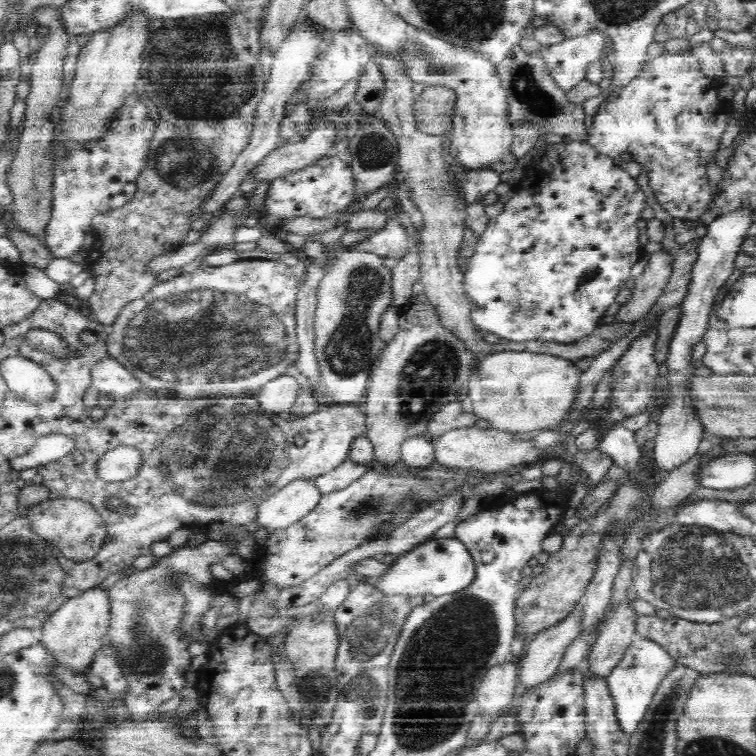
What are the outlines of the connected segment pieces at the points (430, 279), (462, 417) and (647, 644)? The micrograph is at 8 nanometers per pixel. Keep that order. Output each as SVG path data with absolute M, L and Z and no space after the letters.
M367 43L371 62L376 63L378 73L384 80L384 96L380 104L380 117L384 118L390 126L390 130L398 138L400 149L398 160L398 172L401 177L406 177L406 186L411 188L413 202L417 210L421 212L424 220L424 230L420 232L422 240L422 252L420 255L420 266L422 269L422 280L420 287L426 293L429 303L433 306L439 323L453 334L464 345L464 350L471 356L474 362L477 358L486 358L498 352L516 352L521 350L532 350L533 353L548 353L567 358L575 362L582 358L596 358L614 344L618 344L622 338L628 334L634 334L638 326L642 326L648 318L656 319L662 316L666 310L677 307L684 298L685 290L689 281L689 271L696 260L696 250L700 239L706 234L707 226L697 222L697 239L681 245L676 260L672 264L674 272L668 279L662 294L652 303L652 306L641 317L636 317L631 321L616 319L611 324L602 323L592 334L580 338L571 345L561 345L554 341L543 341L540 339L514 341L500 339L498 342L486 342L482 329L474 322L472 317L472 307L468 300L468 295L464 290L464 276L457 267L457 252L460 248L465 226L464 220L467 216L467 207L455 194L449 194L443 182L447 179L447 172L453 164L442 153L442 140L440 135L431 135L421 131L414 114L414 104L416 96L412 91L415 80L411 78L409 64L406 59L398 57L398 53L392 53L390 49L382 49L376 43Z
M452 401L444 404L436 414L432 415L426 426L427 434L431 438L438 438L452 430L472 427L476 421L474 412L466 412L462 408L462 401Z
M636 635L628 643L617 663L607 674L608 685L610 685L614 701L616 701L616 716L624 731L631 734L635 729L637 722L640 722L646 713L645 710L648 708L661 678L664 678L664 673L674 664L676 662L673 662L664 646L652 638Z

